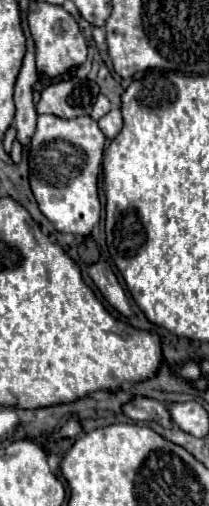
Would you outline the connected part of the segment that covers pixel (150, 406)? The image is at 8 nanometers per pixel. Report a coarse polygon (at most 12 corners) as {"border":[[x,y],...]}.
{"border":[[152,398],[124,404],[132,420],[176,428],[168,406]]}

